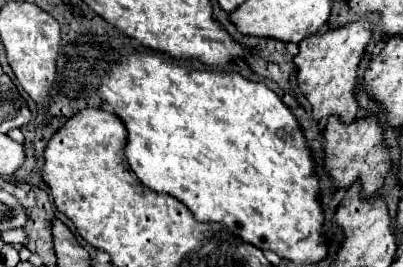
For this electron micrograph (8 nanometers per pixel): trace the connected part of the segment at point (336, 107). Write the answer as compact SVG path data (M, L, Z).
M366 20L350 22L342 28L328 28L322 34L314 34L300 42L300 52L294 58L298 66L298 86L312 104L314 120L338 114L346 124L358 114L358 100L354 94L358 82L358 68L364 58L366 46L372 40L372 26Z

